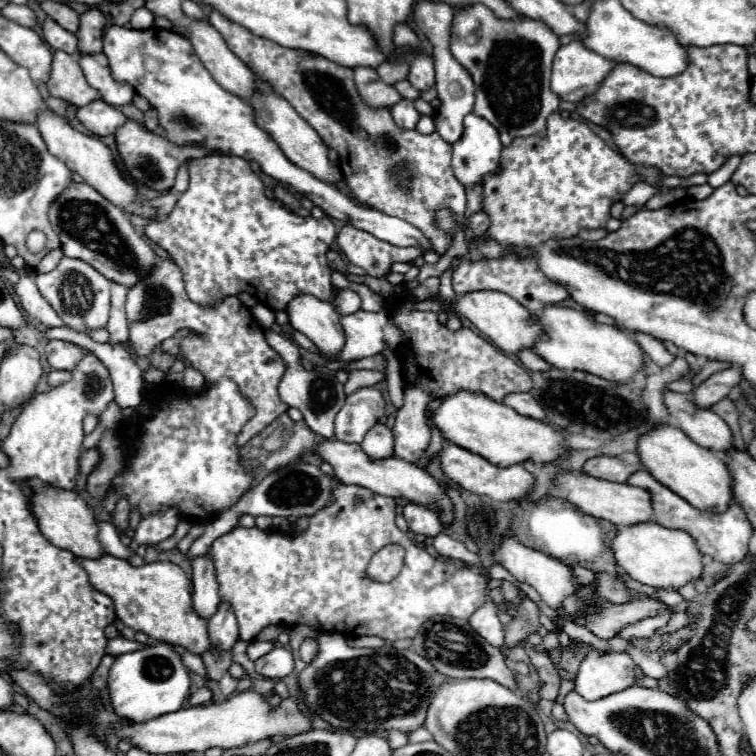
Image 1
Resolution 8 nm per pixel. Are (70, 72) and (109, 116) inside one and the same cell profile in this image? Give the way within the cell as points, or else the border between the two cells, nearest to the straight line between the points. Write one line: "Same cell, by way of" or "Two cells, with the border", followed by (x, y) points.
Two cells, with the border (78, 108), (84, 107), (85, 105), (88, 105), (89, 103), (92, 103), (93, 101), (96, 101), (100, 98)

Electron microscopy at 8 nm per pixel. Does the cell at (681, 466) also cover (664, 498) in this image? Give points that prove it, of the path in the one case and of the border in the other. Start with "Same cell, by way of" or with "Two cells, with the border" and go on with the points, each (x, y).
Two cells, with the border (642, 468), (645, 468), (659, 483), (677, 493), (679, 497), (683, 497), (693, 507), (701, 509), (701, 511), (719, 513)

